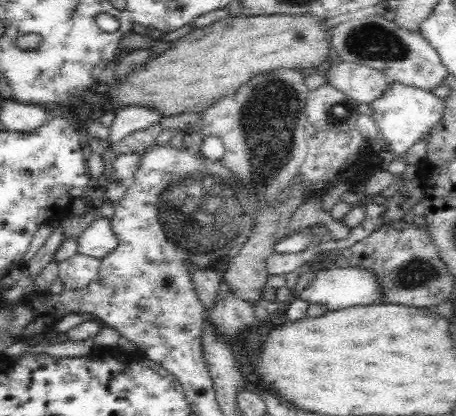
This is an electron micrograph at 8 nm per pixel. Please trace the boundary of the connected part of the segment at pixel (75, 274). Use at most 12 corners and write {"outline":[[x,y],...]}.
{"outline":[[77,253],[57,264],[64,288],[98,279],[101,260]]}

